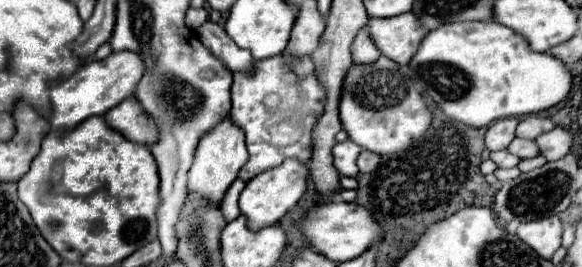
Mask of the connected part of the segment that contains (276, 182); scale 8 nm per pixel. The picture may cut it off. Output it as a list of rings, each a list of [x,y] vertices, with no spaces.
[[[286,159],[282,165],[266,173],[260,173],[252,181],[248,181],[244,193],[240,193],[240,211],[246,215],[248,227],[252,231],[258,231],[266,225],[280,221],[304,195],[306,179],[308,179],[308,167],[302,165],[298,159]]]

